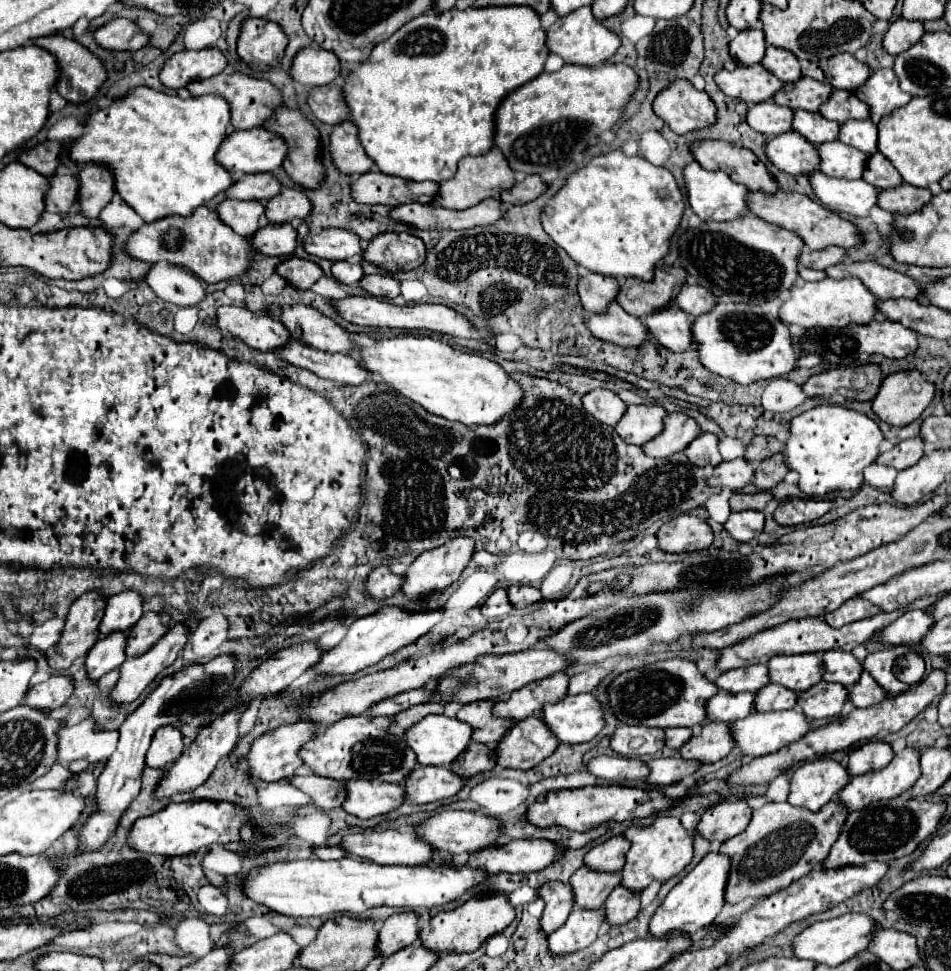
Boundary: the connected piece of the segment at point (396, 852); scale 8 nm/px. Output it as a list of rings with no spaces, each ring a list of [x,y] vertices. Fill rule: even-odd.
[[[393,829],[345,835],[341,847],[345,853],[353,853],[379,865],[415,867],[429,861],[433,855],[433,847],[419,843],[419,839],[415,839],[415,833],[399,833]]]

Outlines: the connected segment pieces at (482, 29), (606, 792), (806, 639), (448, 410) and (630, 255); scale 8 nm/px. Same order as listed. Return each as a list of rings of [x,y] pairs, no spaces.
[[[522,5],[489,6],[481,7],[481,9],[469,7],[465,11],[459,11],[453,7],[453,9],[441,11],[441,13],[425,13],[425,15],[411,19],[401,29],[397,29],[389,39],[385,39],[373,47],[369,57],[363,63],[359,63],[355,71],[351,71],[347,75],[345,85],[343,85],[343,101],[349,107],[349,121],[359,129],[359,143],[363,145],[367,157],[373,159],[377,171],[381,171],[385,175],[401,177],[401,179],[411,179],[411,181],[443,183],[455,175],[459,159],[463,159],[467,155],[487,153],[493,147],[493,115],[495,115],[499,103],[505,99],[507,93],[511,93],[513,89],[535,79],[541,73],[547,55],[549,55],[549,51],[545,47],[545,31],[539,25],[539,15],[535,11],[531,11],[531,7]]]
[[[607,785],[607,787],[581,787],[581,789],[561,789],[561,791],[549,791],[545,795],[545,801],[535,801],[529,805],[529,811],[525,819],[539,829],[551,829],[551,827],[565,827],[569,831],[589,831],[601,823],[609,821],[627,821],[627,819],[643,819],[651,813],[659,813],[665,807],[669,807],[671,801],[665,799],[659,791],[641,791],[641,789],[629,789],[619,785]]]
[[[893,611],[893,613],[879,613],[871,619],[863,619],[859,623],[849,623],[847,627],[829,627],[823,619],[819,621],[817,617],[807,617],[807,619],[797,619],[797,621],[787,621],[781,625],[775,625],[771,629],[763,629],[735,645],[723,647],[719,649],[719,659],[715,663],[715,667],[723,673],[729,669],[737,669],[737,667],[749,667],[749,665],[757,665],[757,663],[767,663],[773,655],[781,655],[781,651],[795,651],[795,653],[817,653],[817,651],[827,651],[827,649],[839,649],[843,645],[859,645],[871,639],[873,633],[877,633],[879,629],[883,629],[887,623],[895,621],[903,611]]]
[[[401,335],[395,339],[381,339],[375,347],[361,347],[359,363],[367,367],[367,371],[381,375],[389,387],[425,407],[425,411],[469,427],[495,425],[523,401],[523,389],[499,363],[475,353],[463,353],[431,337]]]
[[[609,151],[593,157],[585,167],[571,173],[565,185],[547,201],[541,211],[541,225],[547,235],[565,253],[585,269],[609,277],[639,277],[651,279],[653,267],[669,251],[669,239],[675,233],[685,203],[683,195],[665,167],[657,167],[643,157],[627,157],[623,151]]]

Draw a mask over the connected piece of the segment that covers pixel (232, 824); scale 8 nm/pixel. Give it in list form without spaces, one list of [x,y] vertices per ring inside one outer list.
[[[189,801],[189,803],[169,803],[163,811],[141,817],[133,823],[127,835],[131,849],[151,855],[187,855],[195,853],[211,843],[231,843],[239,841],[239,829],[245,825],[247,813],[231,803],[211,803],[211,801]]]

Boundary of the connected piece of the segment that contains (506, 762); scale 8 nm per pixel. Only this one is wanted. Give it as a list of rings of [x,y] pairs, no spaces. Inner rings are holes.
[[[527,717],[513,727],[495,745],[497,765],[507,769],[527,771],[549,757],[559,741],[543,727],[539,717]]]

